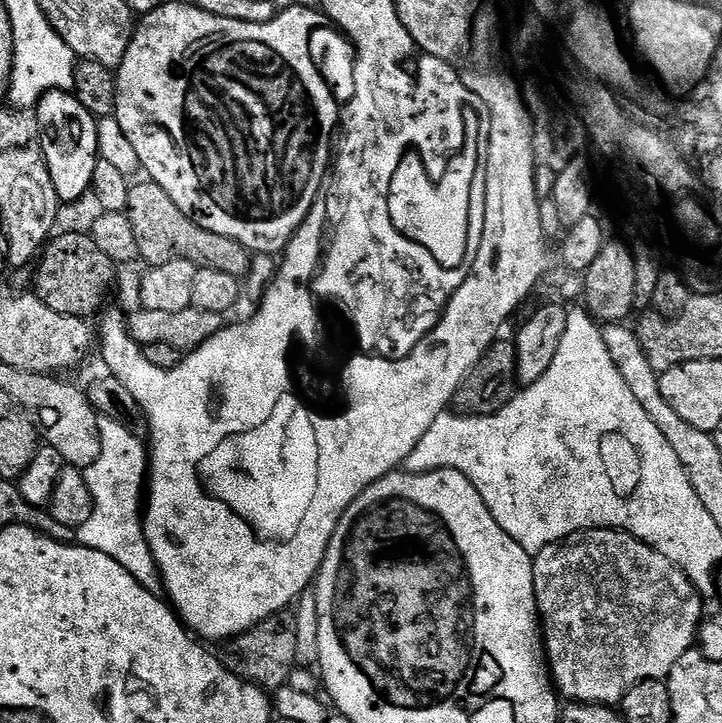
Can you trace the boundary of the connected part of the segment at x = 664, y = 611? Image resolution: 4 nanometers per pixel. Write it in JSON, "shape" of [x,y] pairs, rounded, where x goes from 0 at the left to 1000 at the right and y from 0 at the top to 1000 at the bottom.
{"shape":[[[819,730],[814,736],[796,736],[774,752],[763,752],[741,765],[737,781],[742,845],[751,859],[751,895],[756,903],[756,917],[762,925],[765,945],[783,970],[801,974],[857,975],[864,961],[880,946],[895,943],[896,939],[924,942],[928,927],[934,927],[934,916],[939,916],[945,905],[960,900],[967,885],[970,864],[976,856],[975,841],[970,837],[972,834],[970,820],[960,808],[953,806],[950,794],[945,794],[945,788],[939,788],[939,783],[934,783],[928,772],[911,766],[911,761],[895,755],[895,750],[878,744],[871,736],[855,736],[850,730]]]}

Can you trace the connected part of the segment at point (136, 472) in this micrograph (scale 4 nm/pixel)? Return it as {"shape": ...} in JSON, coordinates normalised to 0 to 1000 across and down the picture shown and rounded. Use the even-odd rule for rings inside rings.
{"shape":[[[139,575],[141,622],[136,628],[136,639],[115,649],[119,672],[125,672],[125,683],[130,689],[130,711],[125,711],[125,718],[114,722],[114,728],[105,732],[105,746],[114,758],[136,761],[158,772],[158,777],[163,777],[163,783],[169,783],[169,788],[179,791],[183,798],[191,799],[191,805],[202,811],[208,822],[226,826],[227,802],[202,750],[197,712],[208,631],[202,624],[201,610],[198,614],[188,603],[193,602],[184,593]]]}

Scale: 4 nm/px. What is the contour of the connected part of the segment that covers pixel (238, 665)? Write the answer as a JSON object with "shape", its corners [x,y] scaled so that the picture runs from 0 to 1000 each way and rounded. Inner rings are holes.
{"shape":[[[384,849],[357,860],[334,880],[309,892],[307,911],[312,921],[330,938],[343,946],[355,946],[367,954],[384,954],[398,947],[403,929],[411,923],[409,900],[411,898],[411,876],[409,856],[398,851]]]}

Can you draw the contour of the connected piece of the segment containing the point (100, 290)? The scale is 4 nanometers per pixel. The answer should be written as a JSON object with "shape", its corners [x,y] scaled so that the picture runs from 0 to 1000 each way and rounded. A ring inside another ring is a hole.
{"shape":[[[120,320],[89,321],[80,326],[60,344],[54,355],[55,378],[50,382],[48,408],[60,420],[69,423],[69,429],[80,429],[80,434],[127,440],[133,430],[137,433],[145,425],[144,414],[161,387],[162,367],[147,357],[141,346],[136,346]]]}

